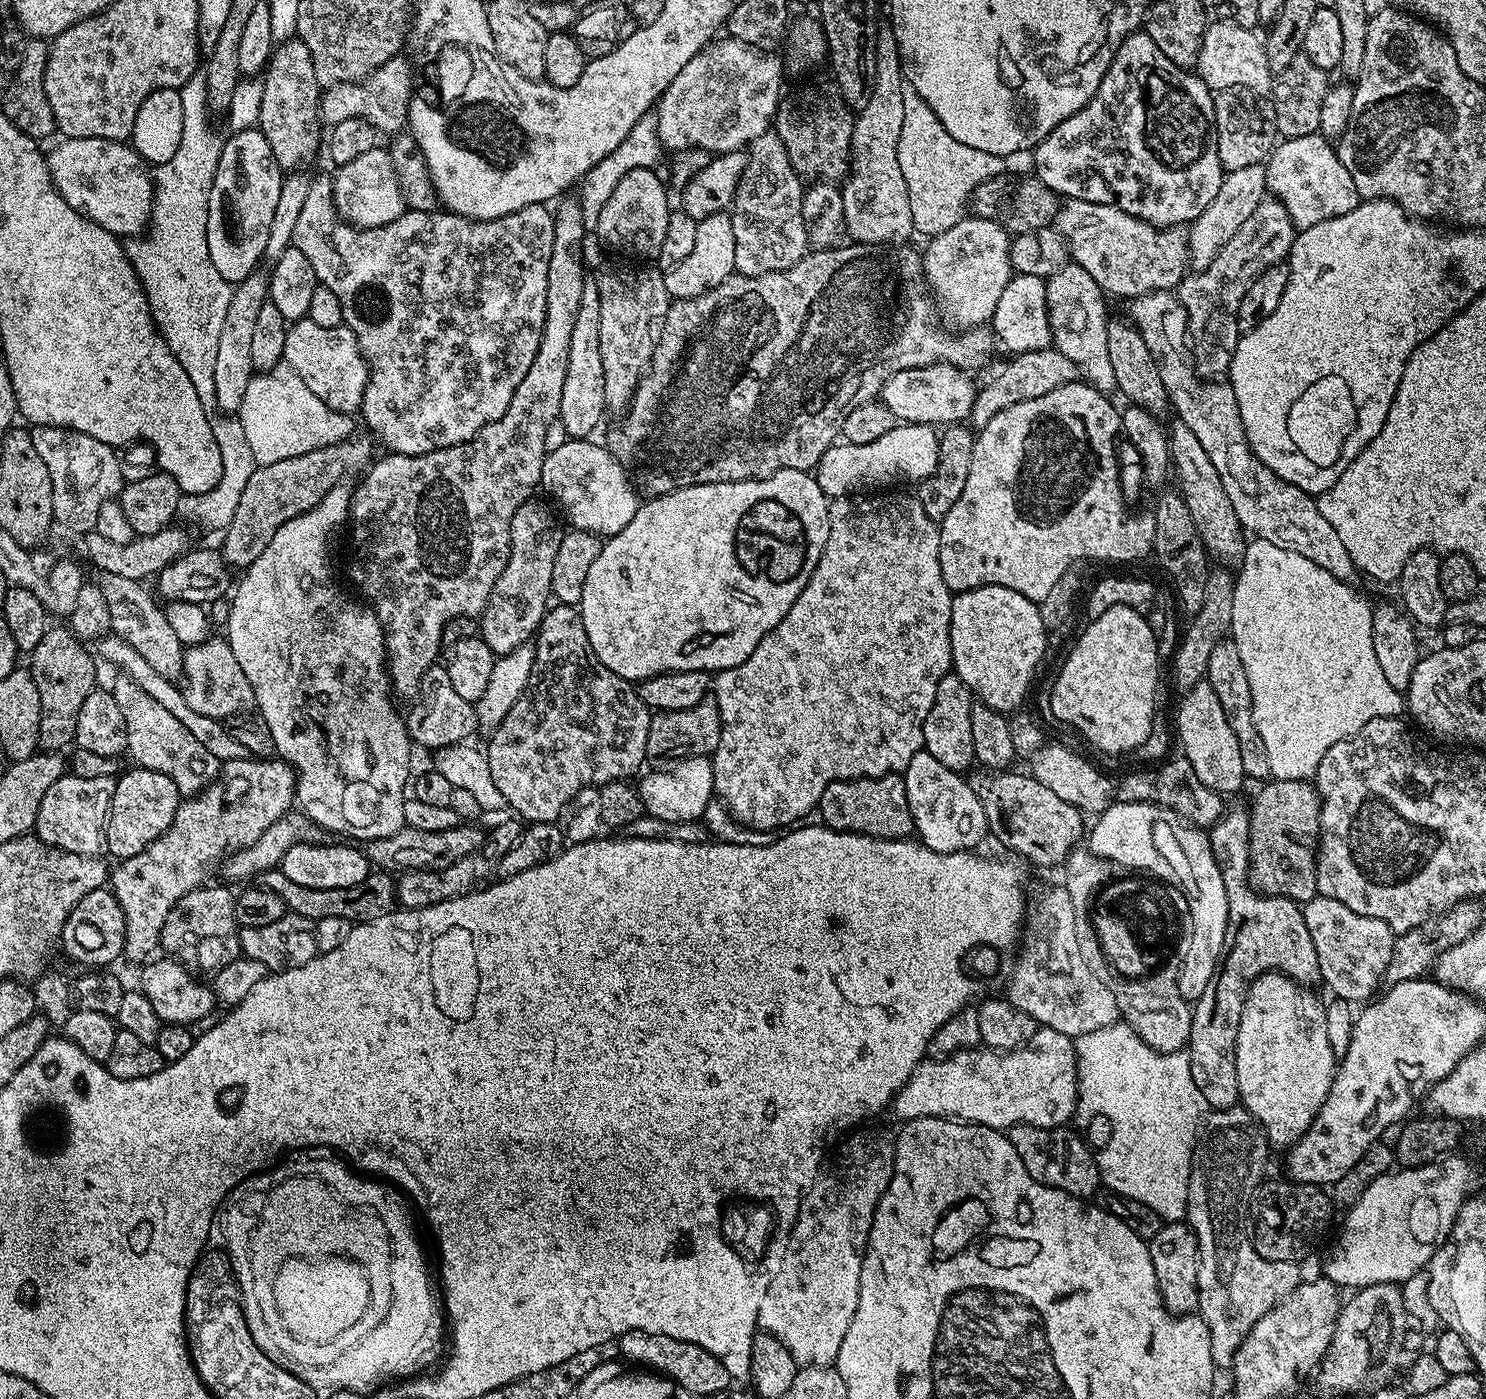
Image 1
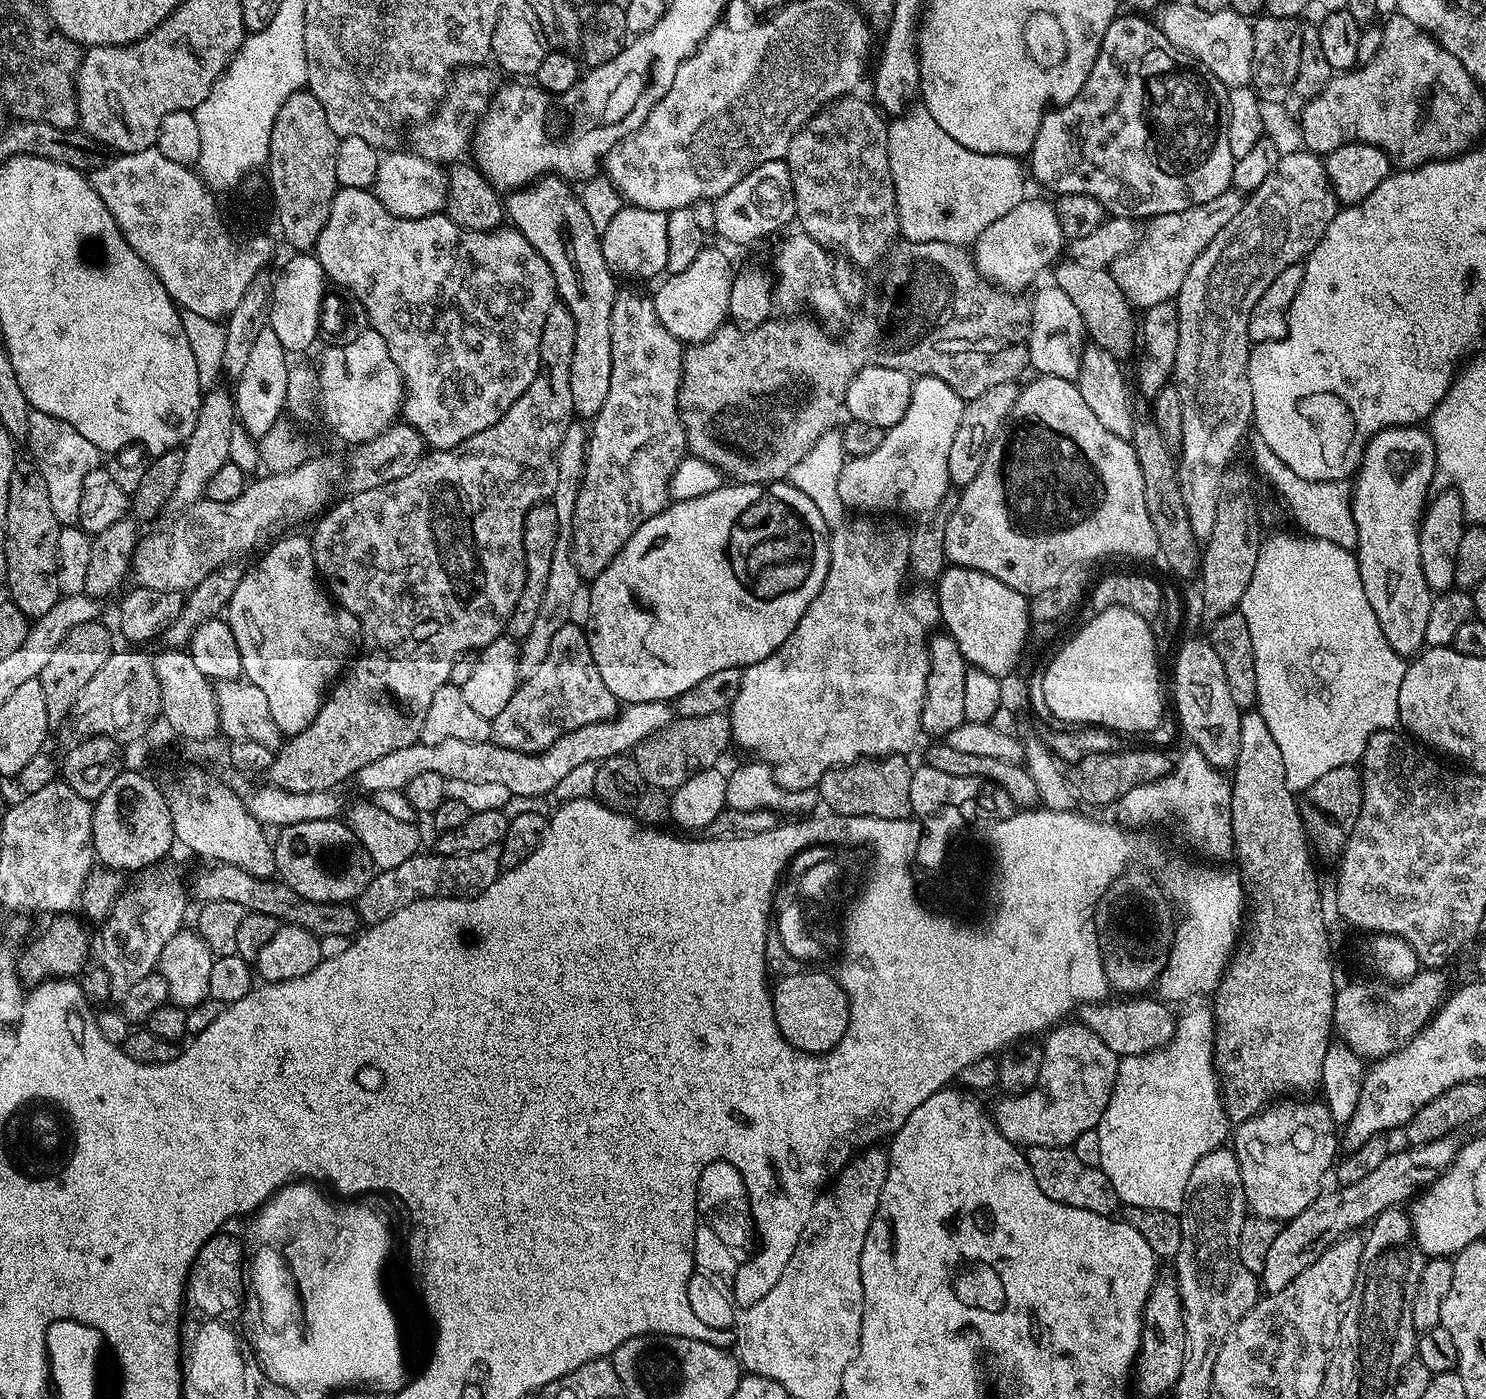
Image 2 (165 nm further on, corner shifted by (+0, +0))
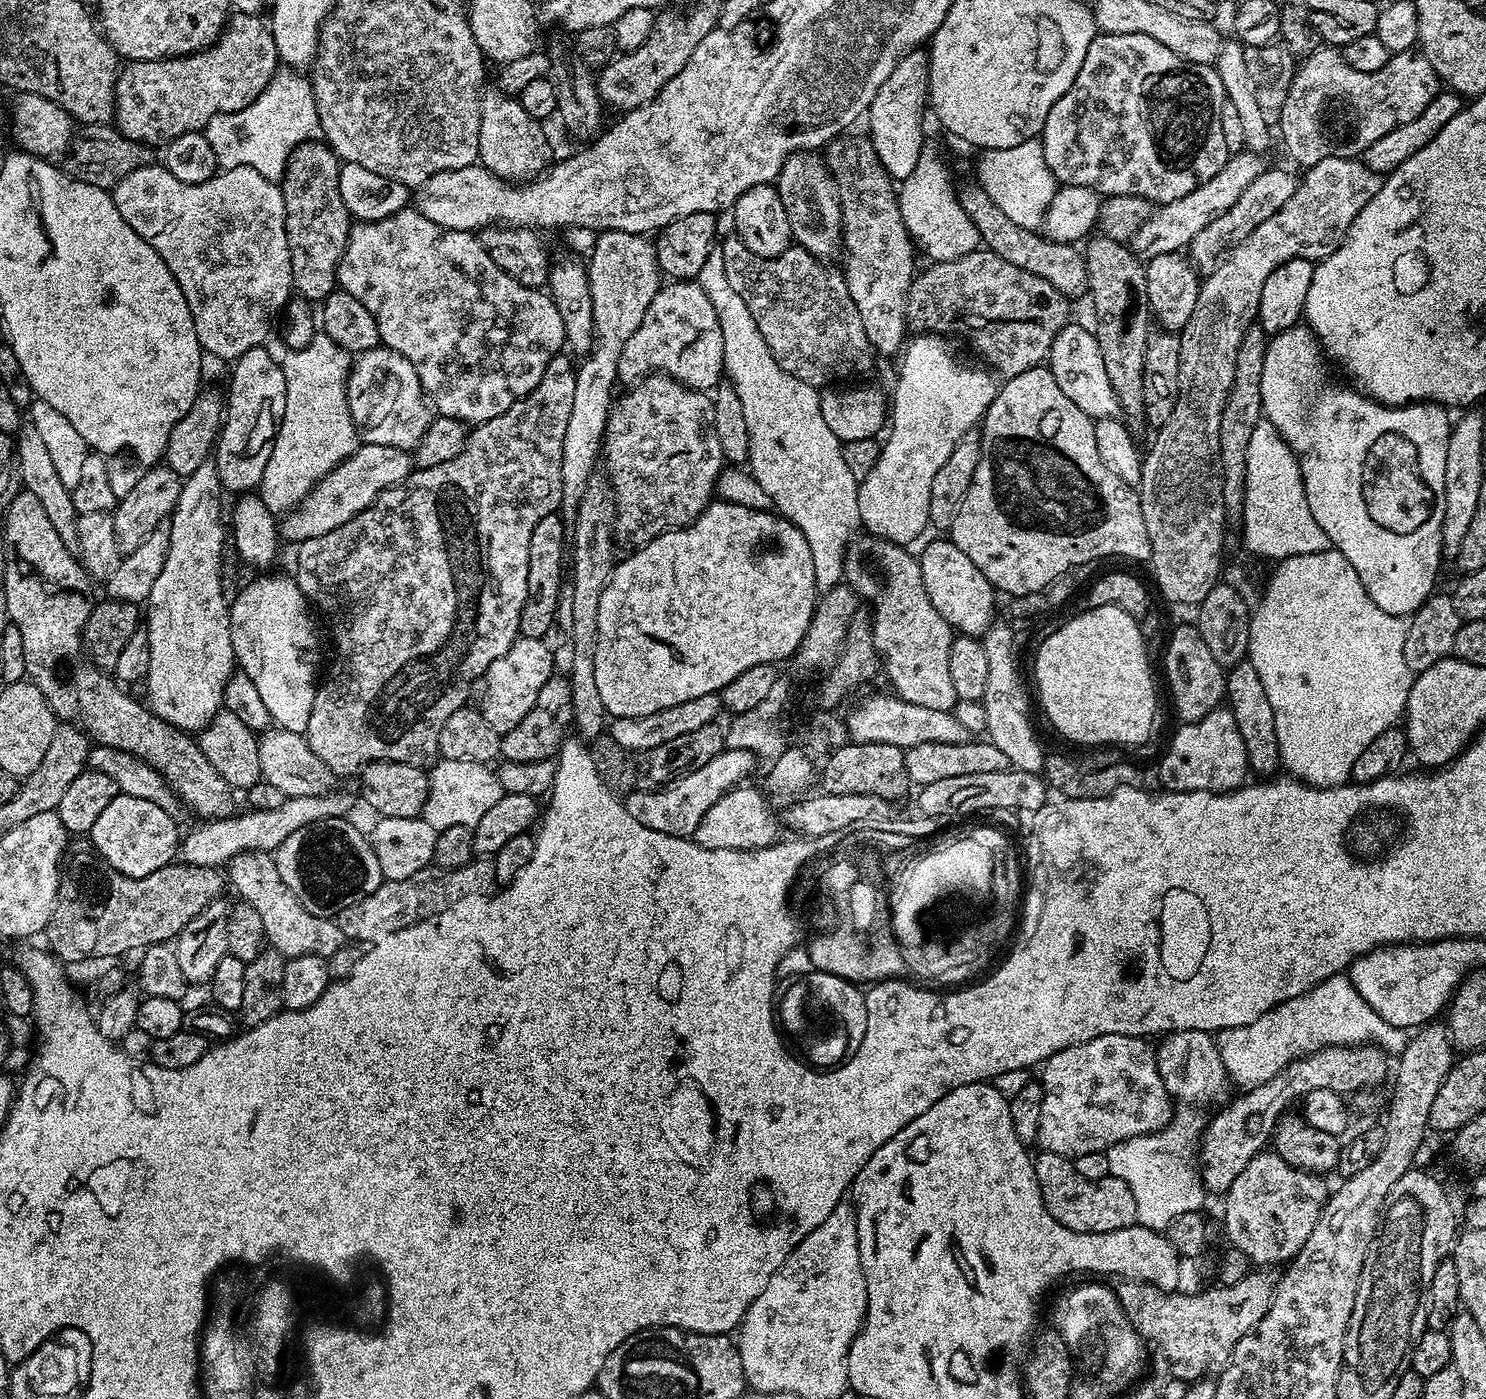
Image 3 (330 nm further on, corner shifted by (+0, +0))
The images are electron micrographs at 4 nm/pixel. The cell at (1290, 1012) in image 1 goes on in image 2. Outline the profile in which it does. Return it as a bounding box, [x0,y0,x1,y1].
[1234,1102,1338,1222]

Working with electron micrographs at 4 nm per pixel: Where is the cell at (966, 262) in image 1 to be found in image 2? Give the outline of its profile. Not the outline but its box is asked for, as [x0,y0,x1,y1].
[970,198,1066,293]

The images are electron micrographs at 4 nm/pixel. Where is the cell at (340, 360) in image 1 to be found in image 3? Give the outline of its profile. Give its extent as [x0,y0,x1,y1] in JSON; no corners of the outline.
[348,346,430,450]

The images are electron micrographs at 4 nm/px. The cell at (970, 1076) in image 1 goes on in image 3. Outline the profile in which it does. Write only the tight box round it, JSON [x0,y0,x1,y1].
[1035,1036,1174,1158]

